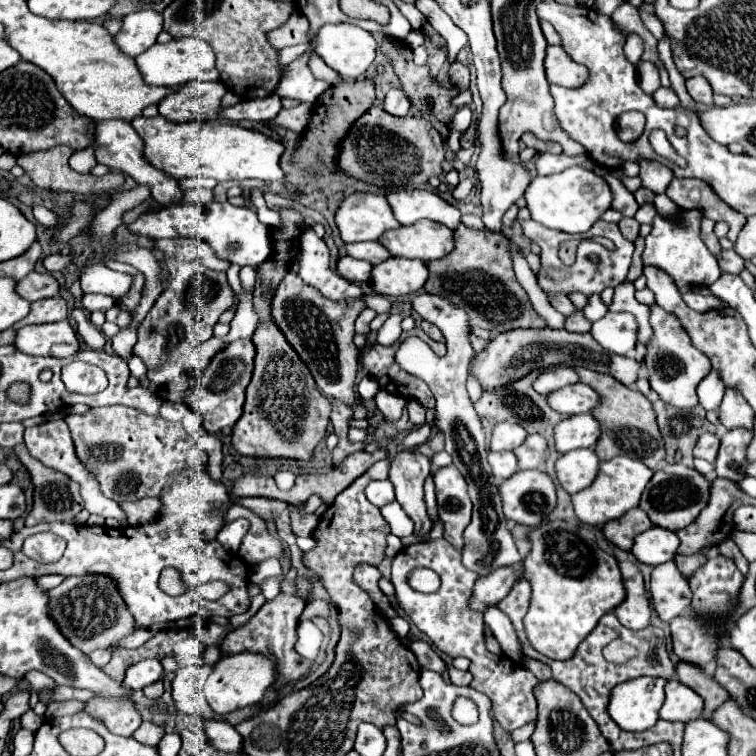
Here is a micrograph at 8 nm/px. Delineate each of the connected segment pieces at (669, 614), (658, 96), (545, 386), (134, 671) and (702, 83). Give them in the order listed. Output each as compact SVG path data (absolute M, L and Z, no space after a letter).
M675 561L653 567L651 573L651 601L659 619L669 623L673 617L685 613L691 605L691 593L685 575L677 569Z
M659 87L653 93L653 99L657 101L657 105L661 107L679 107L679 97L671 87Z
M557 367L545 369L543 375L539 375L533 381L533 389L537 393L541 393L541 395L549 395L553 389L559 389L559 387L565 387L565 385L571 385L571 383L577 383L579 381L577 375L559 375L557 371L559 371Z
M143 659L127 669L123 683L137 691L137 689L143 689L143 687L159 681L161 675L163 675L163 667L157 659Z
M693 77L693 79L687 79L687 93L693 97L693 101L697 103L703 103L707 107L713 105L713 89L711 85L707 83L705 77Z

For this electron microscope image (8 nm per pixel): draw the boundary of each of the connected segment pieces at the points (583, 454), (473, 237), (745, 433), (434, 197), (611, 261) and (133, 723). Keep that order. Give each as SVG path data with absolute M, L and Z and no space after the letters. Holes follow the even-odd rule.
M575 449L561 455L555 463L559 485L569 493L577 493L591 485L599 469L599 459L593 449Z
M461 225L455 231L455 249L443 259L429 261L429 279L425 291L449 299L453 305L465 309L471 327L489 331L513 331L513 329L541 329L543 319L535 313L525 289L517 283L513 263L507 251L507 237L503 233L475 231Z
M737 427L731 431L725 431L721 437L721 449L715 461L715 473L717 477L725 477L729 481L739 483L745 477L745 449L753 439L753 431Z
M399 189L385 195L395 219L401 225L413 225L415 221L429 219L443 223L449 229L461 225L461 213L457 207L445 203L437 193L425 189Z
M533 219L529 221L523 221L523 233L535 241L539 247L541 247L541 267L537 271L537 283L539 287L543 289L545 295L553 297L557 293L585 293L587 297L591 297L593 293L601 293L605 287L617 287L619 283L625 281L627 277L627 269L631 265L631 255L633 255L633 243L627 241L621 233L619 233L619 227L615 223L597 223L593 225L593 229L605 229L603 235L609 237L613 243L615 243L615 249L609 251L605 249L603 245L591 241L591 239L583 239L583 261L579 261L579 267L567 267L559 261L557 257L557 249L559 249L559 243L565 241L565 239L571 239L571 235L567 233L561 233L561 231L555 231L555 229L549 229L549 227L543 227L539 223L535 223ZM591 249L595 255L599 255L599 265L593 265L587 261L587 255L591 255Z
M89 699L83 711L95 719L101 719L101 723L105 723L111 733L123 735L123 737L133 735L133 731L141 725L141 715L135 709L135 705L119 707L117 701Z

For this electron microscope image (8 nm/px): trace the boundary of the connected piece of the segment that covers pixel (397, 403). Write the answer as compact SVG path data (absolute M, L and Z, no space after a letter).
M381 389L381 391L375 395L375 403L377 403L379 411L383 413L385 421L397 421L397 419L401 417L403 407L407 405L407 401L405 401L401 395L387 393L385 389Z

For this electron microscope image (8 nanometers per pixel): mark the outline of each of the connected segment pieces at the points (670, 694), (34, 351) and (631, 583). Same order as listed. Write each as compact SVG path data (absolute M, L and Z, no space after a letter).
M669 679L665 685L665 703L659 711L659 717L665 721L691 721L701 717L703 699L681 681Z
M59 321L21 327L13 345L27 355L71 357L79 349L79 339L69 321Z
M637 573L635 577L625 579L623 585L625 585L625 599L615 609L615 615L617 615L619 623L625 625L627 629L647 627L649 617L651 617L651 603L649 603L649 599L645 595L643 575Z

